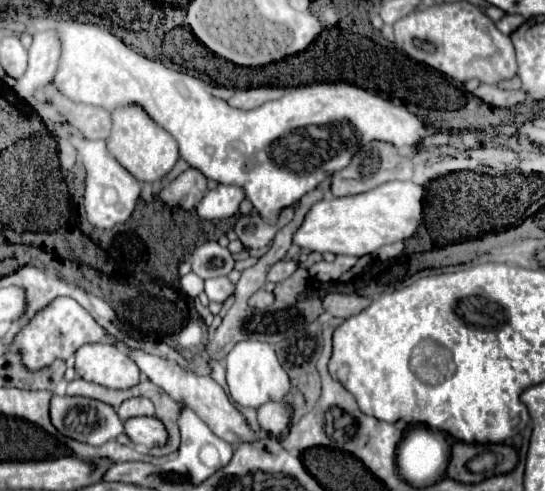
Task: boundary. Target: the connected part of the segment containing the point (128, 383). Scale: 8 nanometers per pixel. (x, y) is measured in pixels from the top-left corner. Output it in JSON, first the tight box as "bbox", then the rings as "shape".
{"bbox":[75,344,139,388],"shape":[[[85,344],[75,354],[75,370],[87,382],[105,388],[133,388],[139,384],[137,364],[119,348],[109,344]]]}

